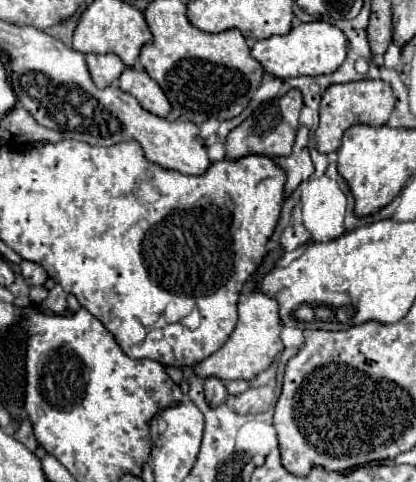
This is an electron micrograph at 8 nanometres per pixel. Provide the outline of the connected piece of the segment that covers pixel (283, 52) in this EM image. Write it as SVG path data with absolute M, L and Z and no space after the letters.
M312 21L312 23L300 23L290 29L286 35L272 35L266 39L254 41L250 55L262 65L262 69L278 79L288 77L300 77L300 75L326 75L334 73L348 51L348 41L340 29L326 21Z

